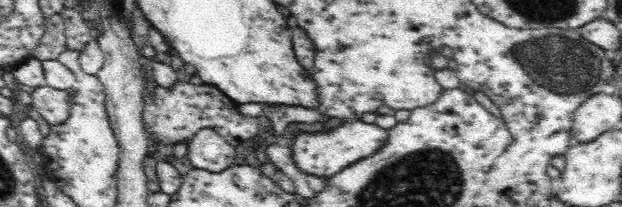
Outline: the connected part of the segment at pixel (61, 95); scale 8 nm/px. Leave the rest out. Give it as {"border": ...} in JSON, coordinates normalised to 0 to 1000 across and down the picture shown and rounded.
{"border":[[[76,406],[58,415],[48,449],[48,517],[77,604],[96,594],[108,560],[109,454]]]}

